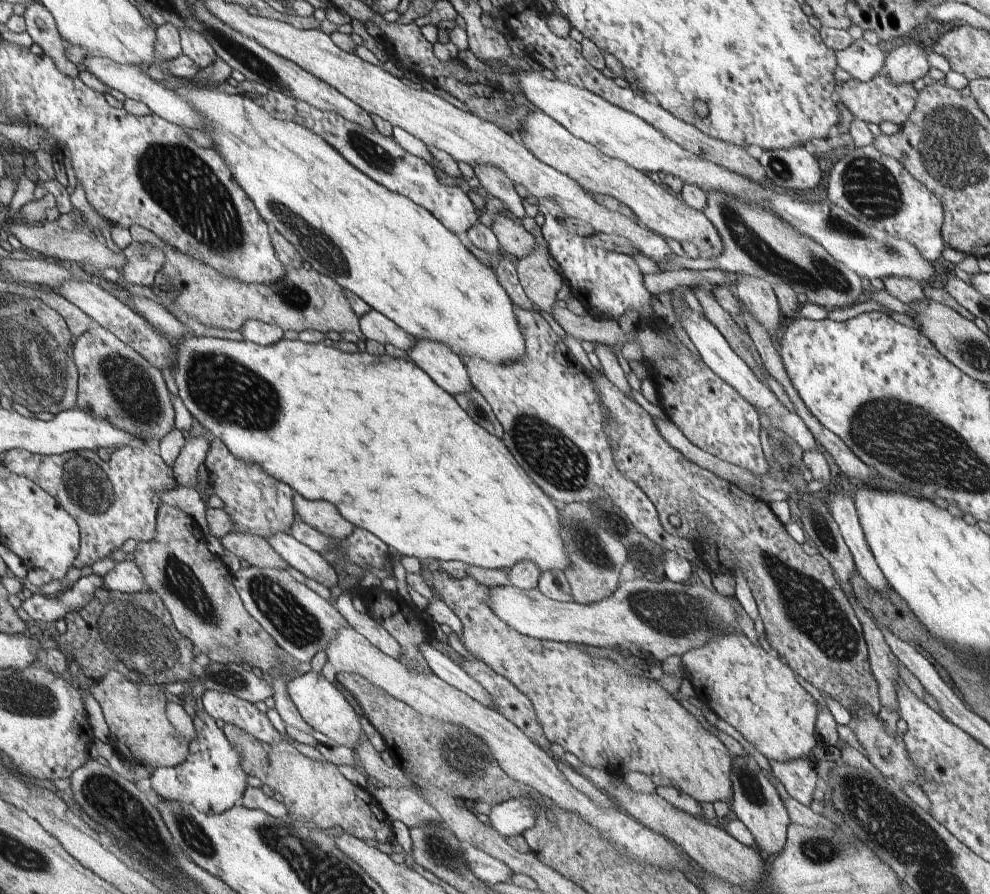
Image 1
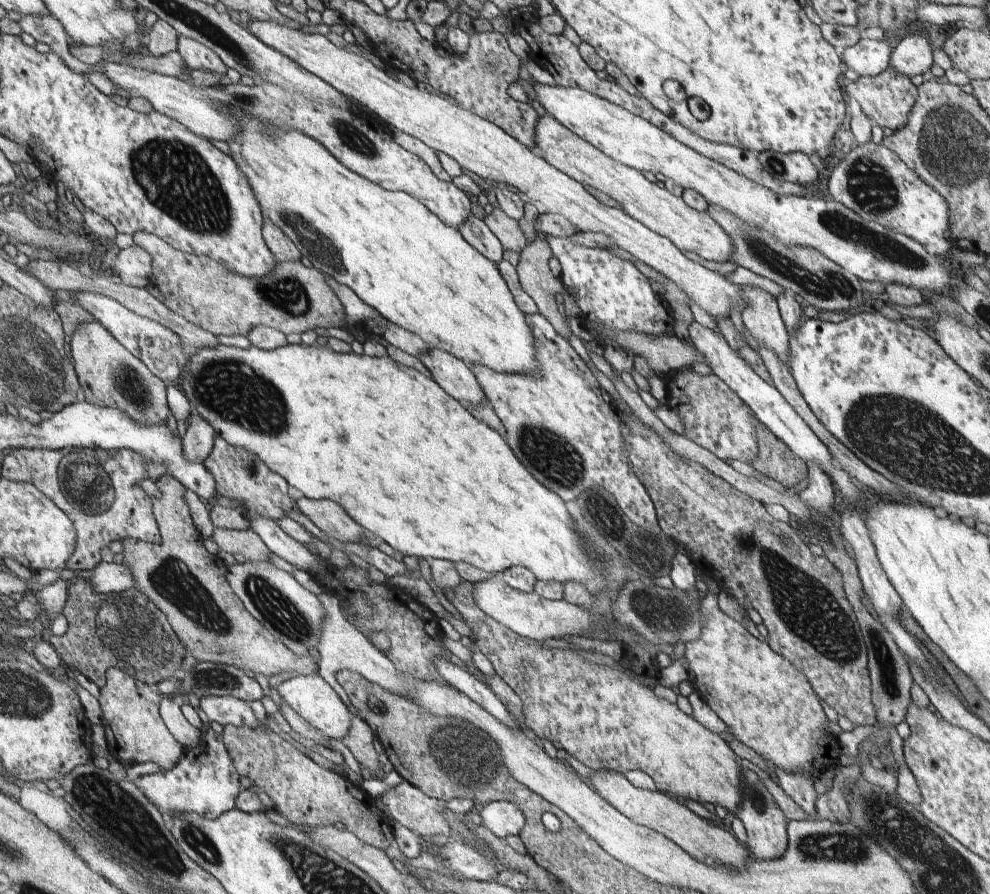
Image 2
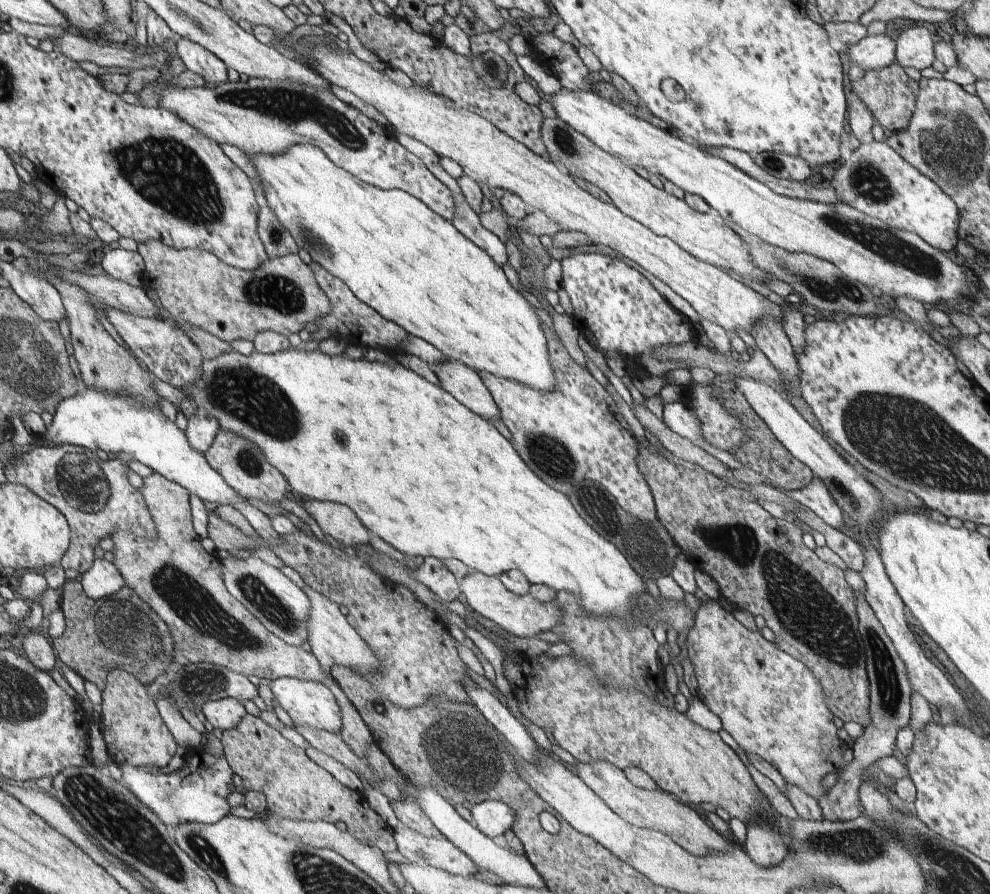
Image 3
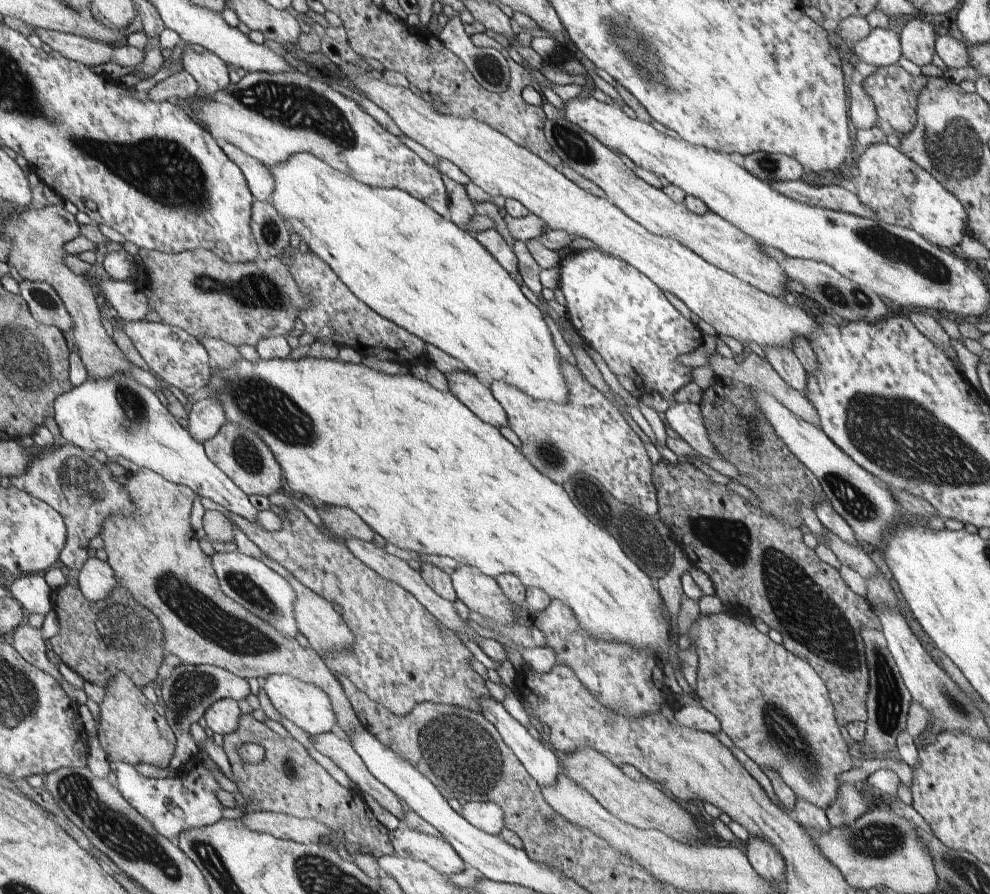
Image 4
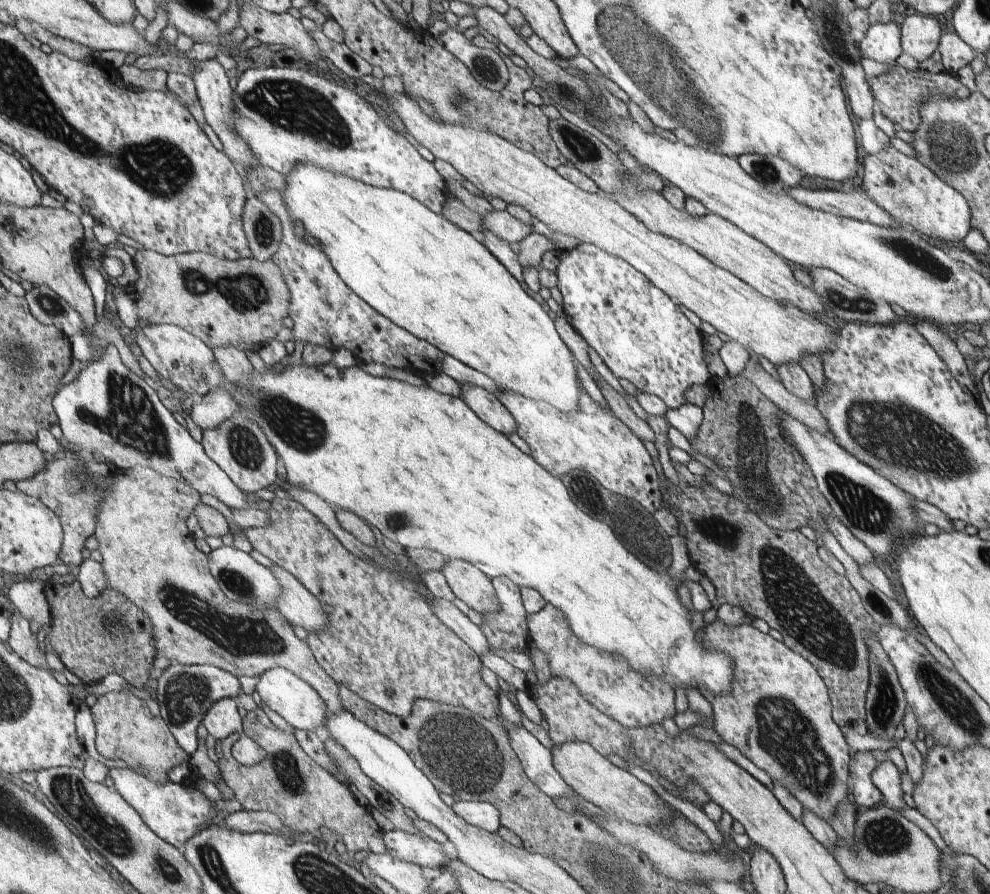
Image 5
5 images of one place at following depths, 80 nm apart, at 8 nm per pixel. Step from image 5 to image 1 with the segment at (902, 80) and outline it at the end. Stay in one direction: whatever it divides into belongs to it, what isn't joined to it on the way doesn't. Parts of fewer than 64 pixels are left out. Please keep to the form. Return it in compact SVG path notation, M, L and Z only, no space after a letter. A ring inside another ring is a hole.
M880 73L869 82L851 79L846 83L838 83L838 98L855 118L862 118L865 122L876 125L882 122L894 122L896 126L901 127L910 117L918 92L913 84L892 84L888 74Z

